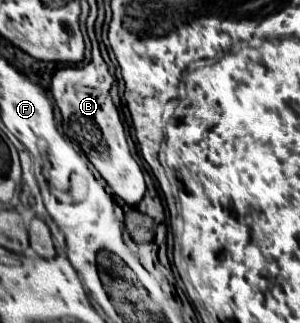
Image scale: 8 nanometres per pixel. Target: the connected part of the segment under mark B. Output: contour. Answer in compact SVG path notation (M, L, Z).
M93 23L93 31L87 29L87 34L91 41L91 63L85 65L85 67L65 67L65 69L59 69L55 75L53 75L53 81L51 81L51 93L55 97L55 103L61 111L61 125L63 125L63 135L67 139L73 139L77 141L77 145L81 147L81 151L85 153L85 157L89 159L89 163L99 171L99 175L105 179L105 183L111 187L111 191L121 197L125 201L125 205L137 205L143 195L145 195L145 179L143 179L143 169L141 165L131 157L129 153L129 145L127 145L127 139L125 139L125 129L123 129L123 123L119 119L119 111L117 107L113 105L111 101L111 95L109 95L109 89L113 85L113 77L109 75L107 71L107 65L103 61L101 55L99 41L97 40L95 33L95 23Z

